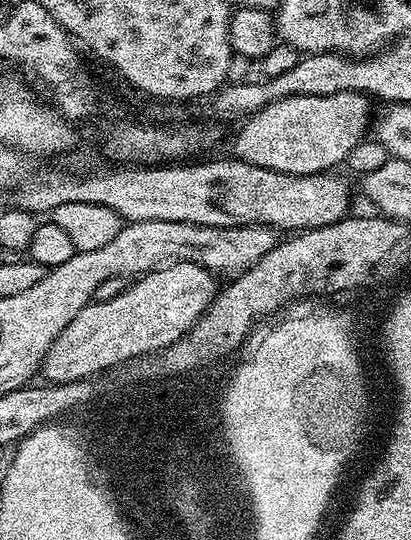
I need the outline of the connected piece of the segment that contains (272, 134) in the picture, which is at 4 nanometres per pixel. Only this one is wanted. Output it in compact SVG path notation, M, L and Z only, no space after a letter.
M340 92L316 96L279 98L255 115L248 117L233 136L232 155L251 166L279 170L292 176L310 176L344 165L347 154L359 141L366 139L375 111L364 92Z

